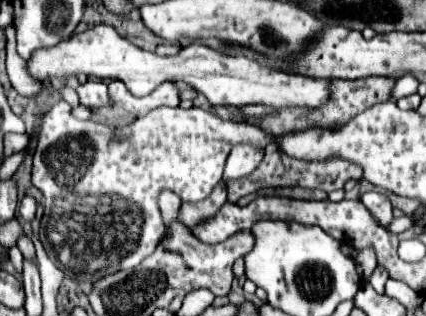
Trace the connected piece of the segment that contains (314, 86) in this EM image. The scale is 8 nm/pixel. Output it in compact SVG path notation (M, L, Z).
M97 25L83 33L75 33L71 39L61 41L51 49L37 49L27 61L27 73L37 81L47 81L51 77L71 77L87 75L99 79L119 79L135 97L151 93L163 81L185 81L199 93L203 93L213 105L245 105L245 103L265 103L275 107L309 105L319 107L327 101L329 81L311 79L301 75L289 75L247 59L245 55L215 51L201 43L191 43L183 47L175 57L159 57L147 53L125 37L121 37L109 25Z

